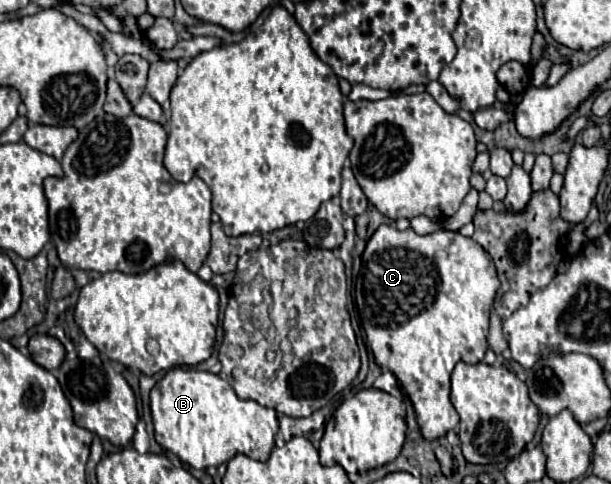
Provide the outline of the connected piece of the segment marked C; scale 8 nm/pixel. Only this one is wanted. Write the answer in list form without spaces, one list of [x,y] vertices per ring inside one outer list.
[[[380,225],[378,231],[370,237],[370,241],[366,245],[366,251],[362,253],[362,269],[360,269],[360,275],[356,279],[354,293],[356,293],[356,305],[358,305],[358,311],[360,311],[362,327],[364,327],[366,337],[368,337],[368,345],[372,349],[372,353],[374,353],[374,359],[376,359],[378,367],[382,371],[394,373],[396,379],[400,381],[400,387],[404,389],[414,409],[416,409],[416,419],[418,419],[420,431],[430,441],[438,439],[438,437],[444,437],[450,429],[458,427],[458,413],[450,403],[450,373],[452,373],[452,369],[454,369],[454,365],[458,361],[480,363],[484,359],[484,353],[488,349],[488,317],[490,317],[490,307],[494,303],[498,287],[500,287],[500,281],[498,281],[492,257],[476,241],[472,241],[470,237],[464,237],[460,233],[454,233],[454,231],[440,229],[438,233],[430,233],[430,235],[422,237],[422,235],[416,235],[412,229],[398,231],[394,225]]]

